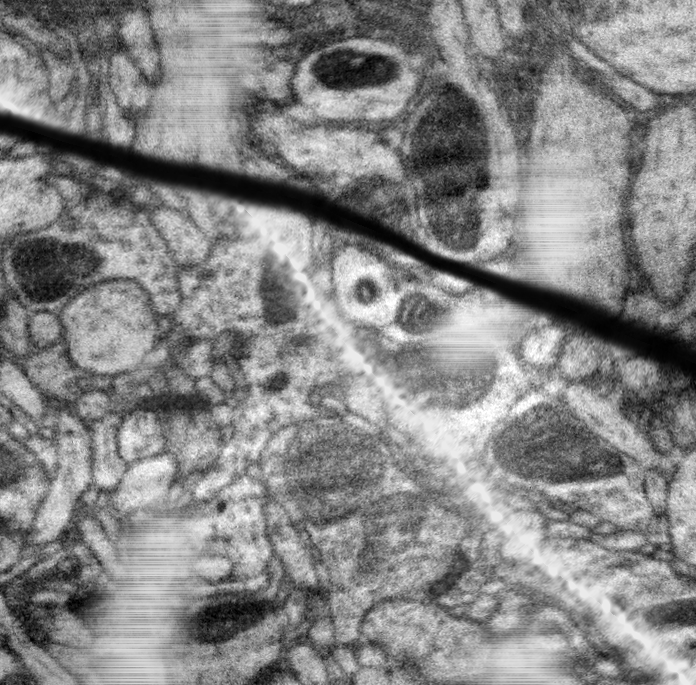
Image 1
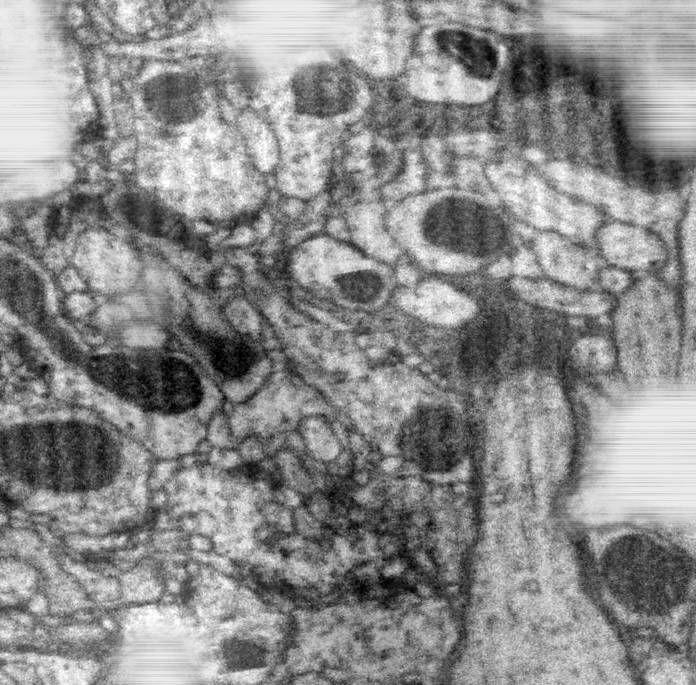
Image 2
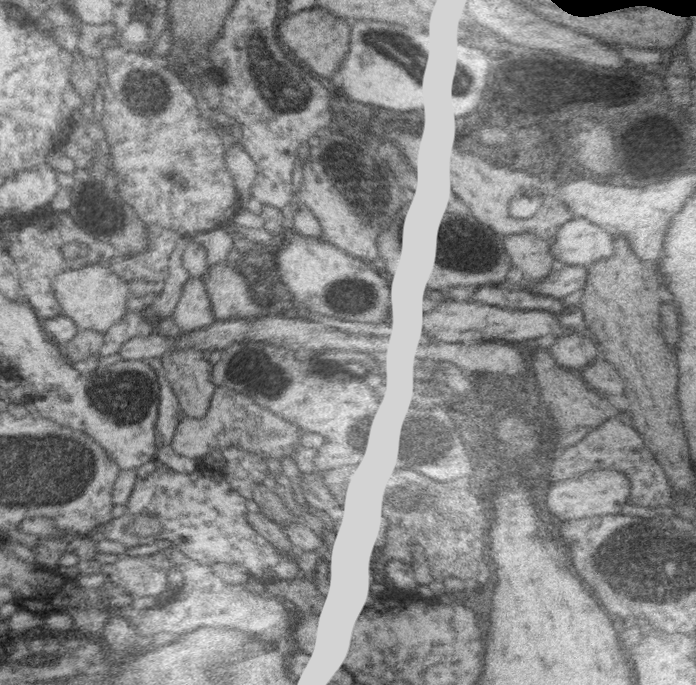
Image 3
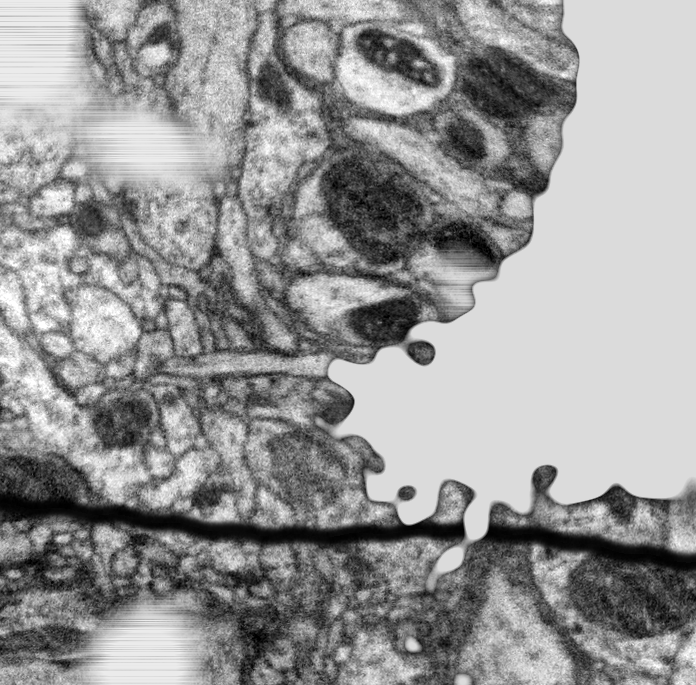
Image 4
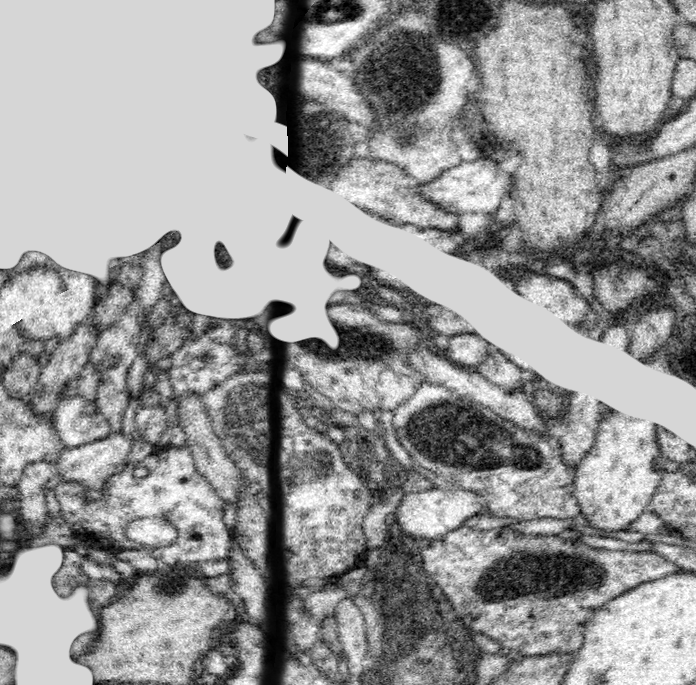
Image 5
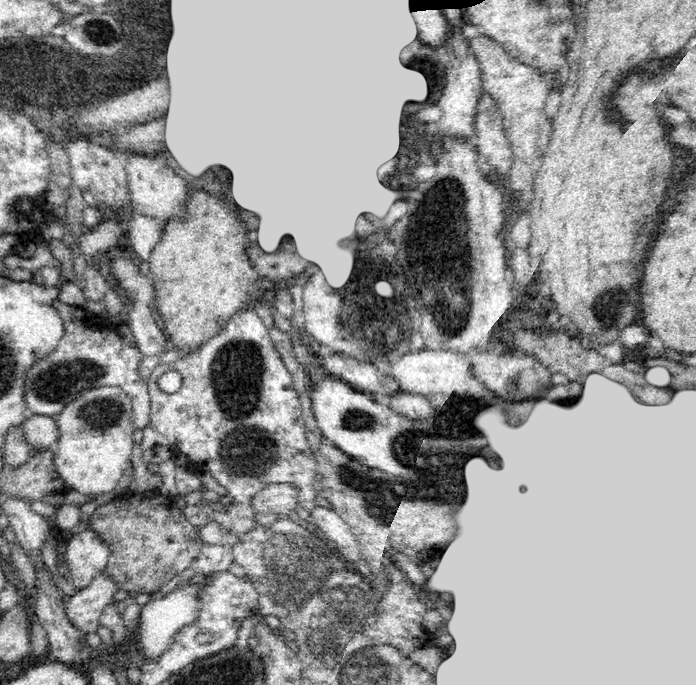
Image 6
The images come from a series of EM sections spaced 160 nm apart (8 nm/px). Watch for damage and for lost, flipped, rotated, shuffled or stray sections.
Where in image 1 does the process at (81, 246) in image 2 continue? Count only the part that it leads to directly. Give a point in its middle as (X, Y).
(108, 331)

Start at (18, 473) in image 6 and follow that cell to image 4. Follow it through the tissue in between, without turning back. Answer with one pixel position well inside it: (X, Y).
(80, 368)

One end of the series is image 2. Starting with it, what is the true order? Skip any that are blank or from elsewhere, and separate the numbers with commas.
2, 3, 4, 5, 1, 6

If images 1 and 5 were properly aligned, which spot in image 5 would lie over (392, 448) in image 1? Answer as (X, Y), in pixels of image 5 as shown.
(288, 403)

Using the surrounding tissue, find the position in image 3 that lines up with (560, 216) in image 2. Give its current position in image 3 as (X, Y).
(546, 223)

